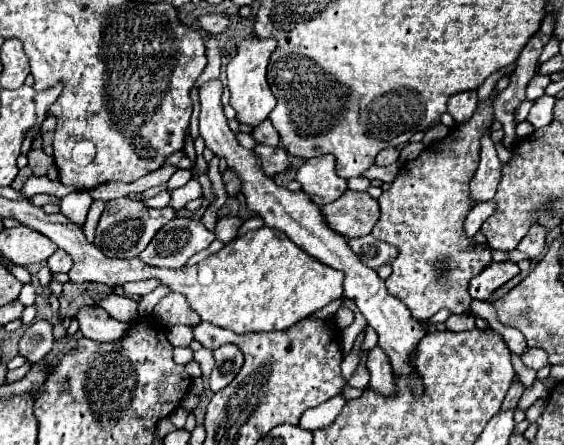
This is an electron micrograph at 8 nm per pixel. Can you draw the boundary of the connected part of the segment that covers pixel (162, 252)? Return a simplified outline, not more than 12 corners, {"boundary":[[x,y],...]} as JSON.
{"boundary":[[175,218],[139,258],[181,268],[215,236],[201,220]]}

